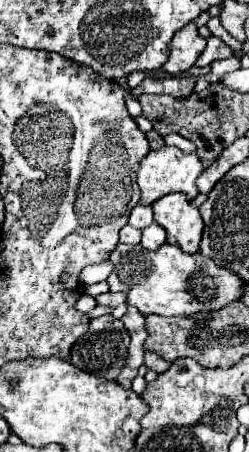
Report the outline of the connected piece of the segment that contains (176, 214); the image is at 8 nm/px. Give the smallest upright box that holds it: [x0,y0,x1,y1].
[152,192,204,254]

